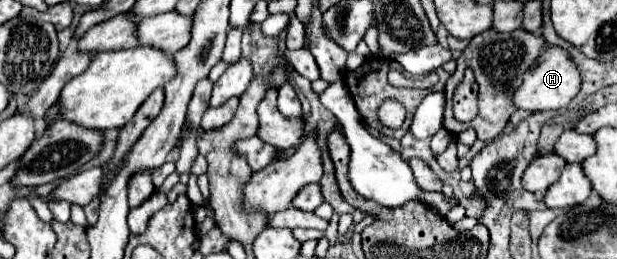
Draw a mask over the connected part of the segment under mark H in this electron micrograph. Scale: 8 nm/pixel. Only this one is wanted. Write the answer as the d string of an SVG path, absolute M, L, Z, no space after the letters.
M546 47L532 69L526 71L526 77L518 91L514 91L514 107L524 111L548 111L548 109L564 109L580 91L580 71L568 57L564 49Z

